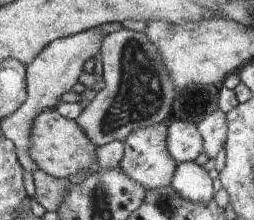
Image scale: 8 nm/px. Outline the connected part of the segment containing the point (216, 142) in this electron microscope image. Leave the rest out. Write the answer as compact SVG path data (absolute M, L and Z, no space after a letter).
M217 109L196 124L203 138L203 152L210 158L215 158L219 150L225 146L227 136L226 114Z

